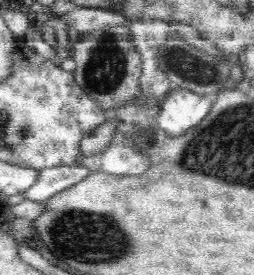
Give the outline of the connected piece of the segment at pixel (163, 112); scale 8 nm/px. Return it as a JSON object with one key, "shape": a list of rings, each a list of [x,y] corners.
{"shape":[[[172,88],[162,100],[155,123],[165,134],[179,136],[199,124],[212,109],[216,95],[199,95],[187,89]]]}

